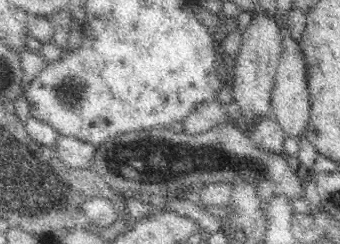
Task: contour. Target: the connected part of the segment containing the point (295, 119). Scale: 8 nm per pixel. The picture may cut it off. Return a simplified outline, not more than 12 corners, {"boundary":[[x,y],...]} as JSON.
{"boundary":[[285,28],[270,115],[285,137],[310,119],[308,62]]}

